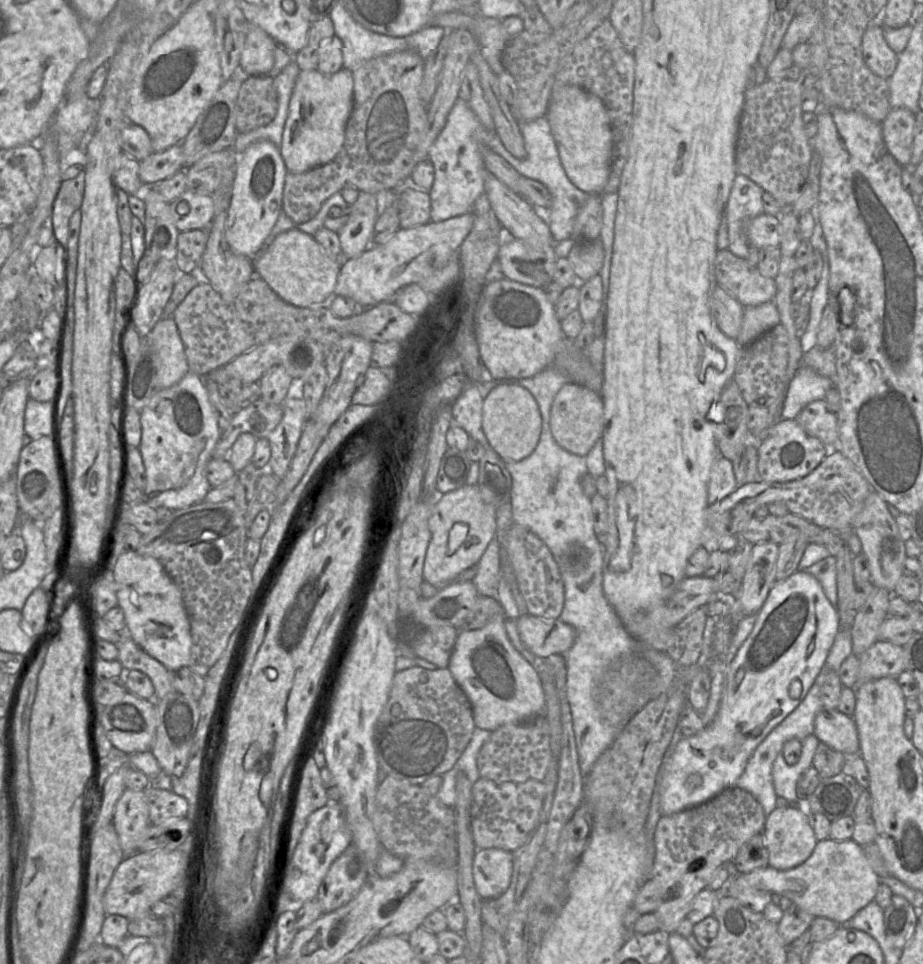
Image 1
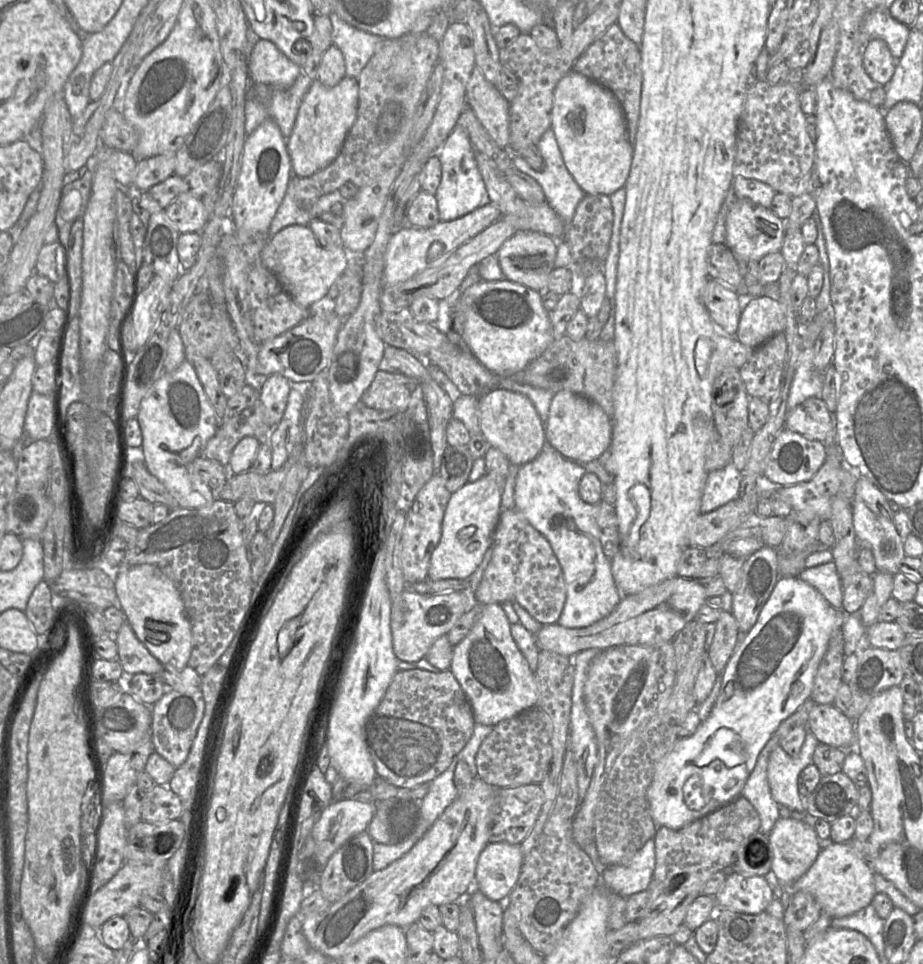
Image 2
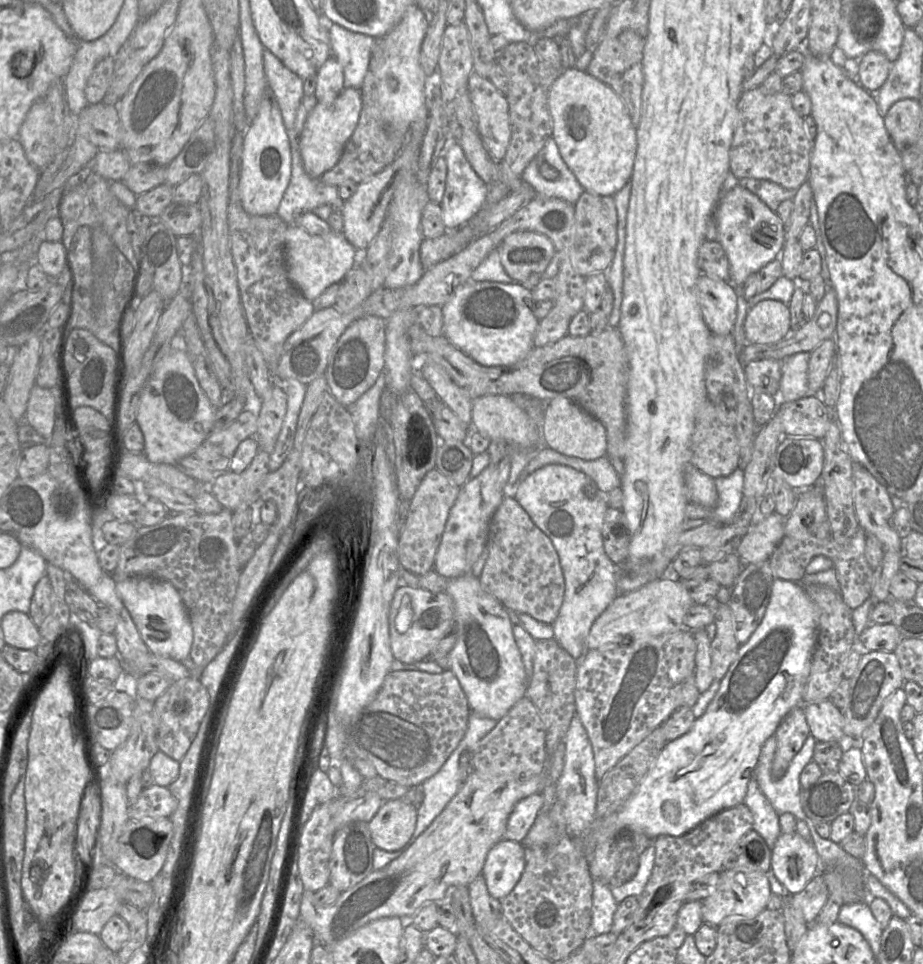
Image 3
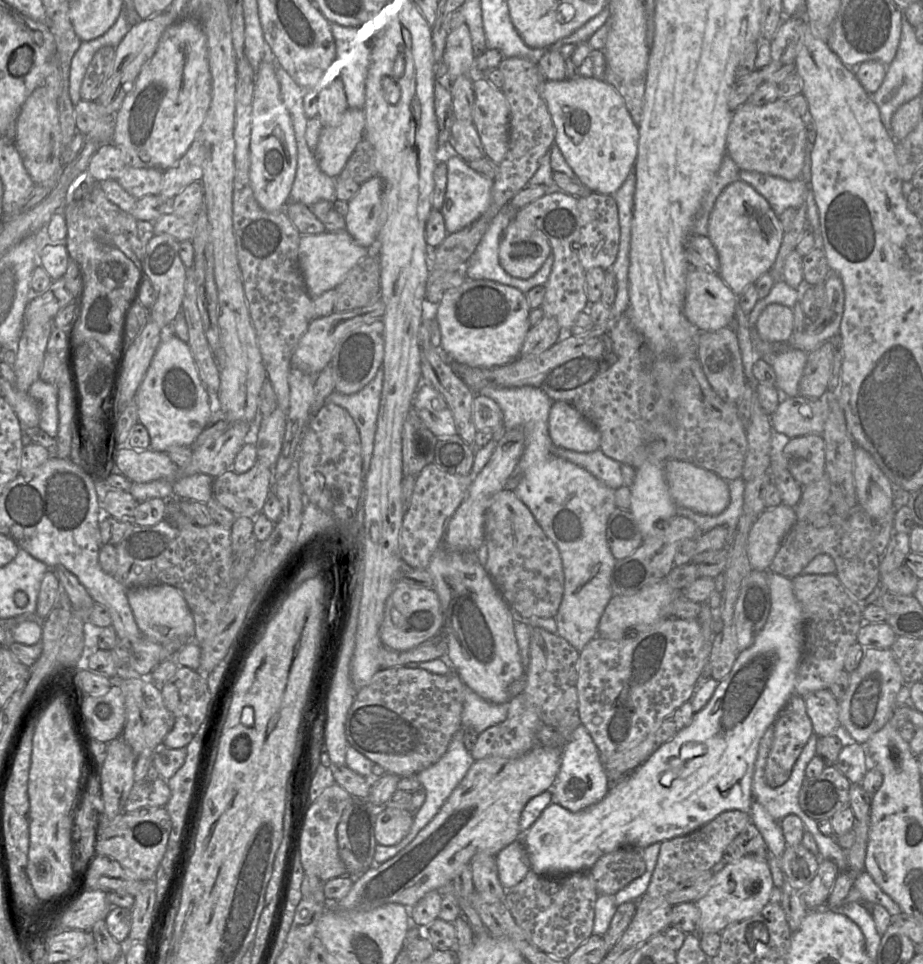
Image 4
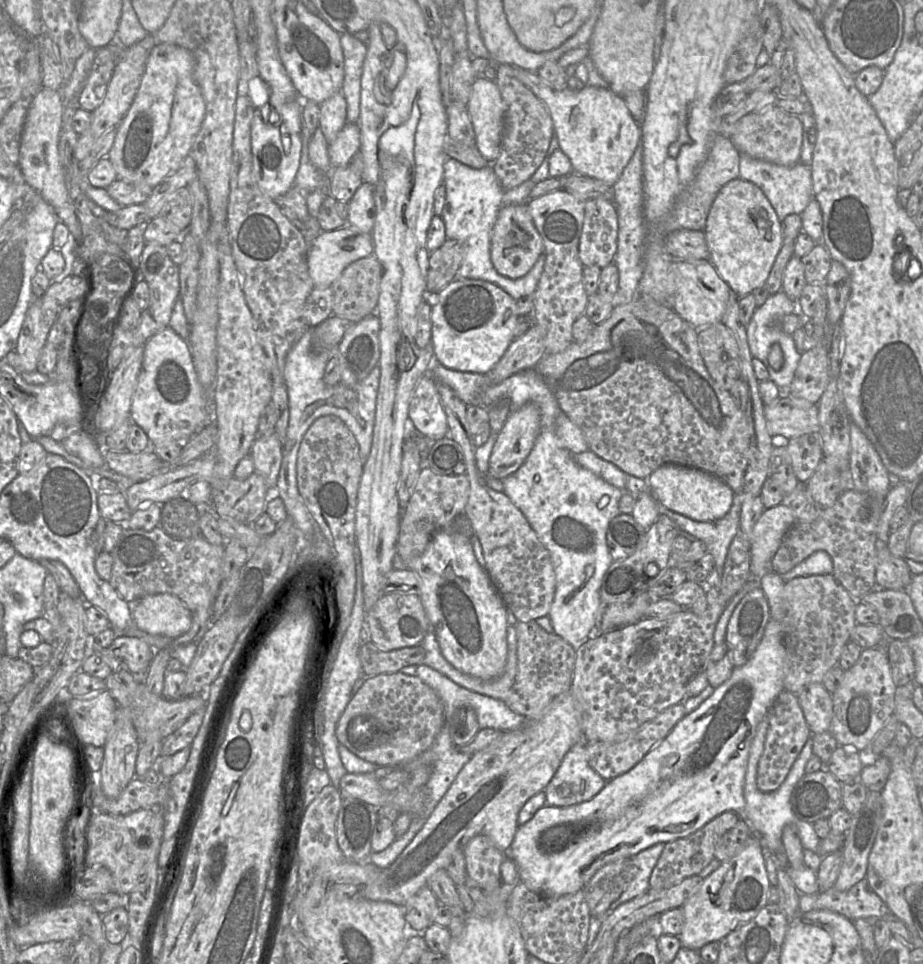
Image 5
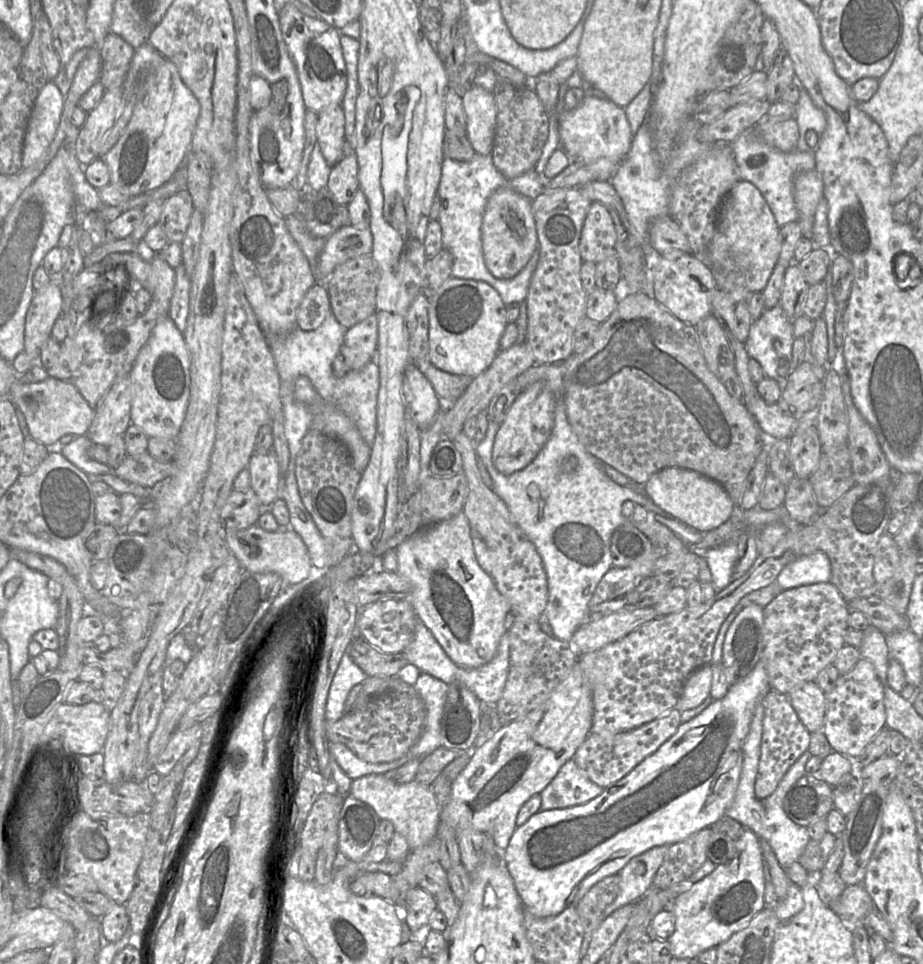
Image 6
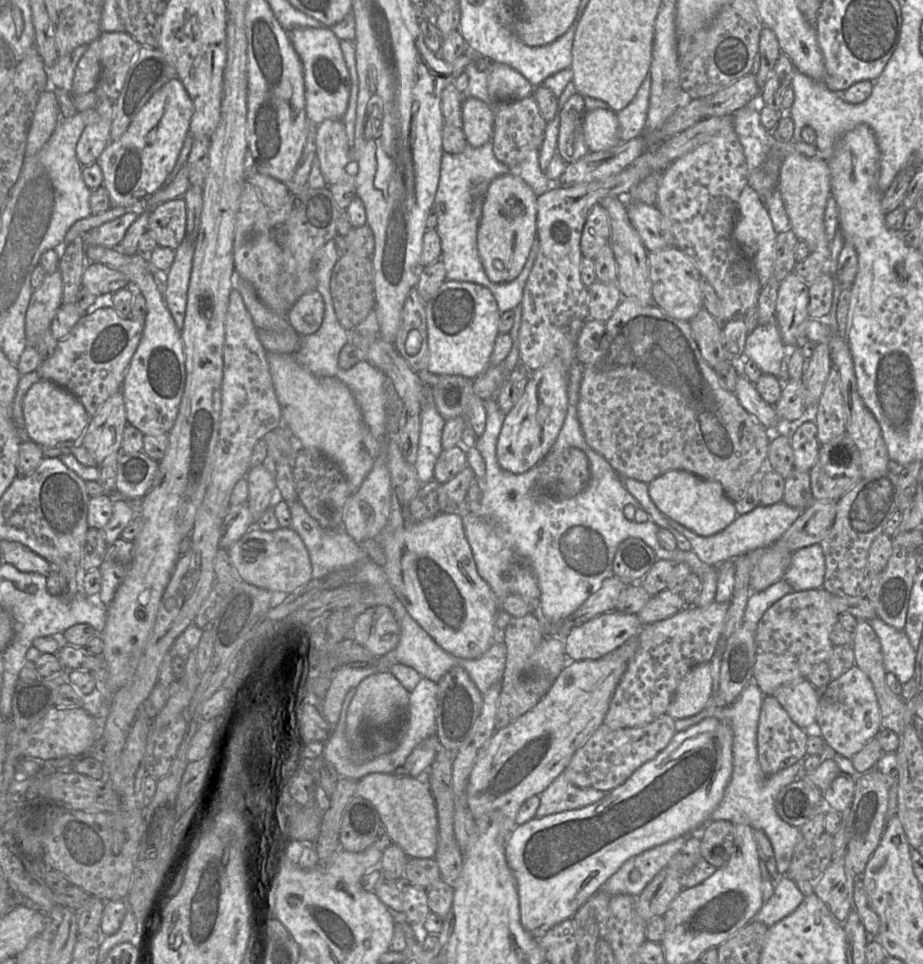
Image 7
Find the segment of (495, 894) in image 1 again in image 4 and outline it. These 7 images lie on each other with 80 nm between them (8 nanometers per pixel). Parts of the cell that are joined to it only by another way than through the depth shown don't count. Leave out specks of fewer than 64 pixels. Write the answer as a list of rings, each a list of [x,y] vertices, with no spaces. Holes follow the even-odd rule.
[[[515,840],[495,855],[497,873],[504,889],[517,885],[530,870],[522,840]]]

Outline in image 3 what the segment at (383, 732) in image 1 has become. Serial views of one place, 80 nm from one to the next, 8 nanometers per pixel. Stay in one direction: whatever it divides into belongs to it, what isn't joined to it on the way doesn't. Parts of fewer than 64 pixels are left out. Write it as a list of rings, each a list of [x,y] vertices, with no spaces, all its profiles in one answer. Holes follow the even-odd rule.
[[[447,669],[440,674],[430,674],[419,670],[390,671],[385,677],[385,680],[375,699],[359,713],[357,718],[348,728],[347,746],[356,756],[370,762],[380,777],[402,786],[409,788],[414,787],[421,785],[425,780],[435,775],[441,769],[448,757],[463,739],[468,726],[468,718],[470,713],[471,709],[469,707],[467,697],[462,690],[458,679],[450,669]]]

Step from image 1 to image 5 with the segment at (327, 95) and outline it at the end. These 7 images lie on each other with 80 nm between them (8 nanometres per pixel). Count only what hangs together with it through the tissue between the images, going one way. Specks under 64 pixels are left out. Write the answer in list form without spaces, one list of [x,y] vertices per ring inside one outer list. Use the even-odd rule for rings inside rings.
[[[347,122],[336,139],[327,147],[333,168],[347,166],[358,151],[360,151],[360,127],[358,123]]]

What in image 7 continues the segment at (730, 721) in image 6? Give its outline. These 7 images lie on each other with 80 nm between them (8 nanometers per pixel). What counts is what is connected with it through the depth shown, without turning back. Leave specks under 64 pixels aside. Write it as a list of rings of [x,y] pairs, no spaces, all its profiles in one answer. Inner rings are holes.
[[[715,716],[706,717],[688,729],[676,732],[670,743],[656,757],[640,766],[624,783],[609,791],[599,801],[579,809],[534,817],[522,825],[516,826],[506,840],[504,852],[506,861],[517,881],[521,923],[525,930],[534,939],[542,937],[553,926],[572,918],[576,911],[597,892],[600,886],[631,857],[677,837],[699,833],[707,824],[713,810],[721,802],[730,780],[733,764],[732,744],[733,733],[729,724]]]

